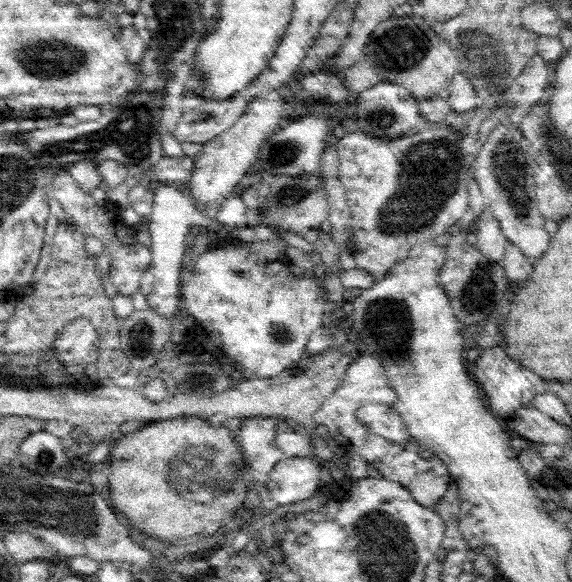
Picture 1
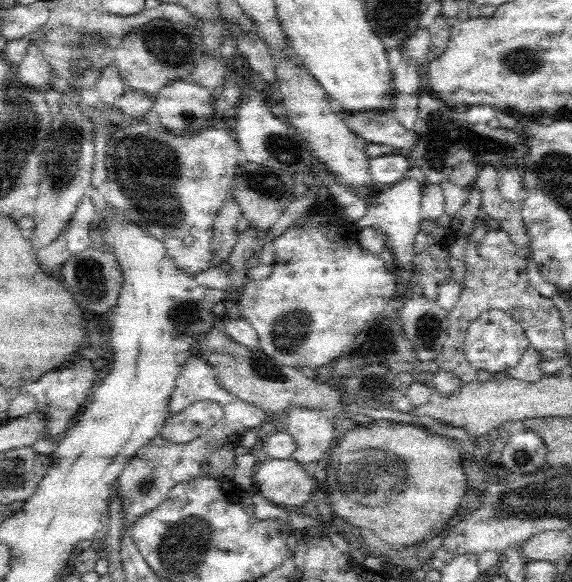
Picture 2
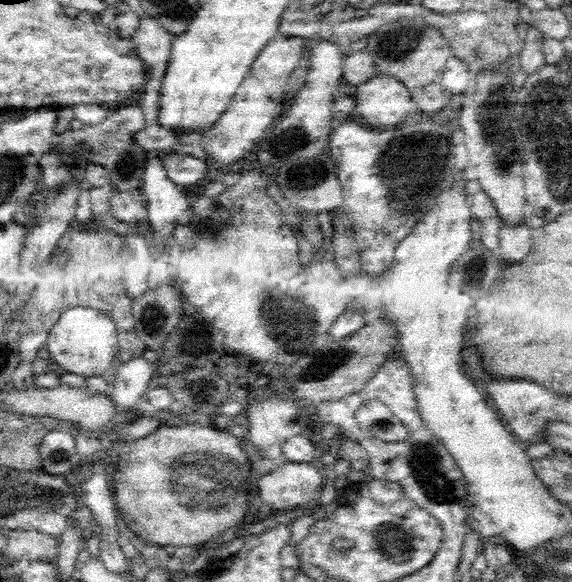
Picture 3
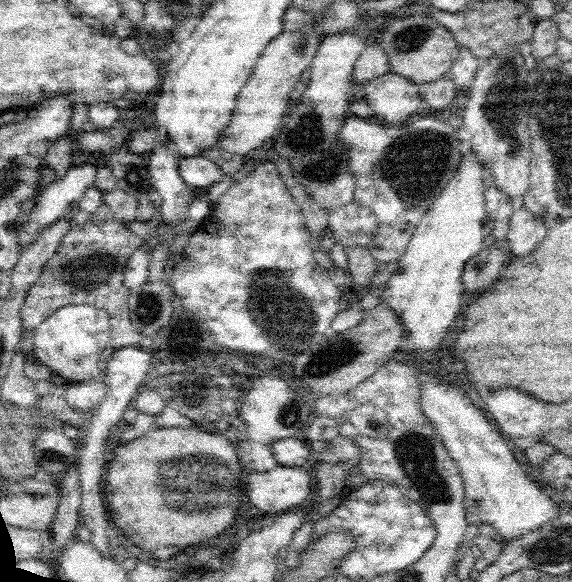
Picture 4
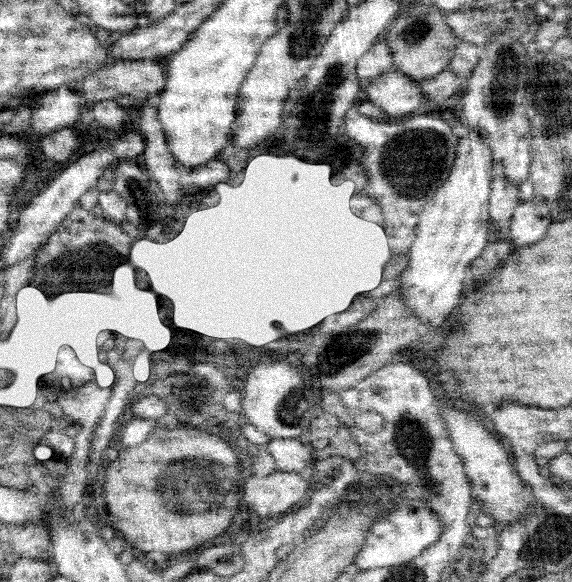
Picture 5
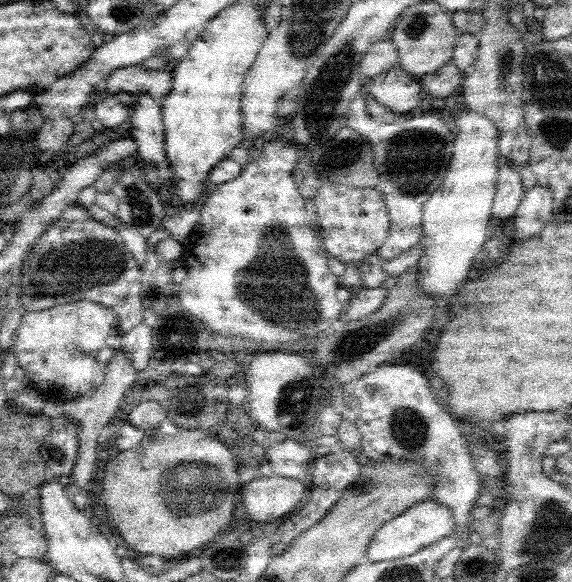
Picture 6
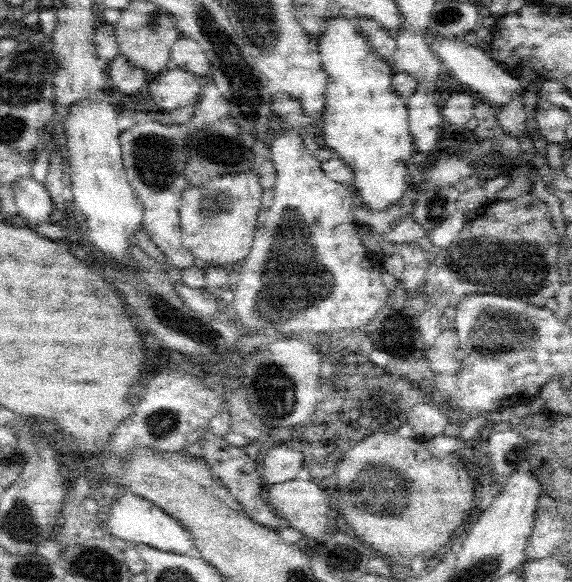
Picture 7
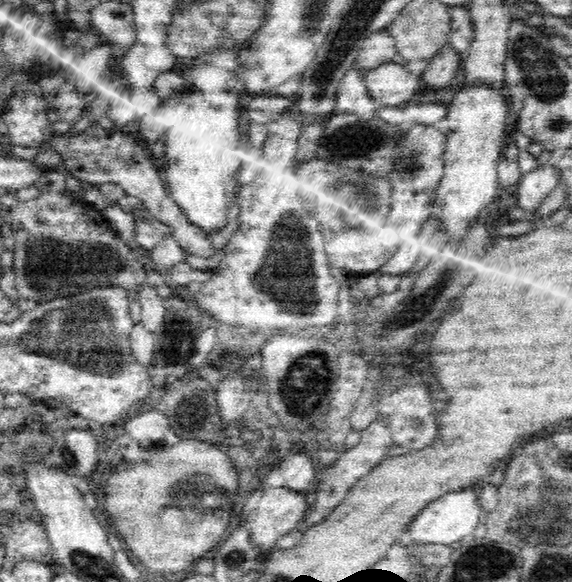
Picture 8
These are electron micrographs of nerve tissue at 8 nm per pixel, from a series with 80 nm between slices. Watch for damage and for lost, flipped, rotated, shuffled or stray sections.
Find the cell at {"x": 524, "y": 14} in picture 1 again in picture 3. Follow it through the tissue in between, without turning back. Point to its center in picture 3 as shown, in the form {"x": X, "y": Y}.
{"x": 552, "y": 25}

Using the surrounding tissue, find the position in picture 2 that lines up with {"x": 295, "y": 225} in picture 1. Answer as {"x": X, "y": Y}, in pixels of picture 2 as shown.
{"x": 276, "y": 225}

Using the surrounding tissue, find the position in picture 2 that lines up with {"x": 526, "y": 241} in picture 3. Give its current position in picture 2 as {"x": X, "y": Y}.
{"x": 37, "y": 241}

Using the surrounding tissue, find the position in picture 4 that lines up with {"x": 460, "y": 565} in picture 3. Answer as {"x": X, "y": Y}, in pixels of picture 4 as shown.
{"x": 452, "y": 565}

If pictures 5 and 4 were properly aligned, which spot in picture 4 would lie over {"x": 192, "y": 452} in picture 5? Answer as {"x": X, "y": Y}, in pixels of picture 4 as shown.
{"x": 192, "y": 452}

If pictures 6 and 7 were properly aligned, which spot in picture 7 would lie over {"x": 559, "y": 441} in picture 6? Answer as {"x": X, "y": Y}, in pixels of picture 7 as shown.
{"x": 12, "y": 441}

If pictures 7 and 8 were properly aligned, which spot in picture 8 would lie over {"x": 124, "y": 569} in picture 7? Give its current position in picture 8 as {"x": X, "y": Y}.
{"x": 453, "y": 572}

